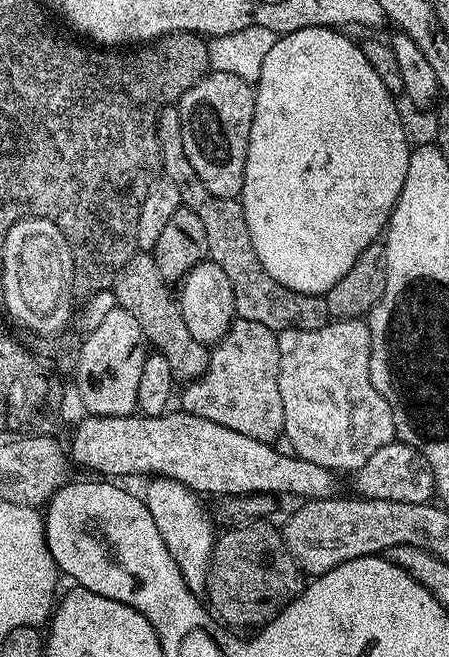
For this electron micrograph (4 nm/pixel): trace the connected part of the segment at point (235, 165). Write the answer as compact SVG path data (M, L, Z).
M215 70L194 82L178 101L186 158L190 158L190 166L194 166L194 174L198 174L202 186L218 198L235 200L244 185L255 105L253 85L238 78L238 74Z

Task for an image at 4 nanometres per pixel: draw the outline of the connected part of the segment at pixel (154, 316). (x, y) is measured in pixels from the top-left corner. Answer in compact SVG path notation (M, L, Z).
M139 251L136 256L129 258L127 267L123 267L121 273L116 276L115 303L134 314L135 321L141 327L141 334L156 354L173 365L178 362L178 376L181 381L197 380L208 365L209 349L202 342L198 342L194 334L190 334L186 322L182 322L177 297L173 289L171 292L168 288L171 288L169 281L162 278L155 255Z

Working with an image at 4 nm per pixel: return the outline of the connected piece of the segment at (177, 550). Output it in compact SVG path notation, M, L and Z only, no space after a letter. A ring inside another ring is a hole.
M157 476L148 482L144 492L142 491L142 499L154 518L154 526L158 526L158 534L162 534L162 542L166 542L170 558L174 558L182 578L187 582L187 591L193 594L203 593L208 582L208 567L217 537L217 533L212 532L212 520L204 509L205 501L177 480Z

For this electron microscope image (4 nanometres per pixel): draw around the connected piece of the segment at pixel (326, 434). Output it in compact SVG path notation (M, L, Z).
M333 319L326 326L318 330L294 330L285 328L276 337L278 342L278 394L282 394L282 418L284 419L283 439L288 439L287 447L297 456L301 456L306 462L314 462L314 466L326 466L337 474L355 473L363 466L368 458L376 450L396 440L394 430L394 418L390 414L390 406L386 406L386 398L374 390L374 382L370 378L370 330L363 319L338 320Z

